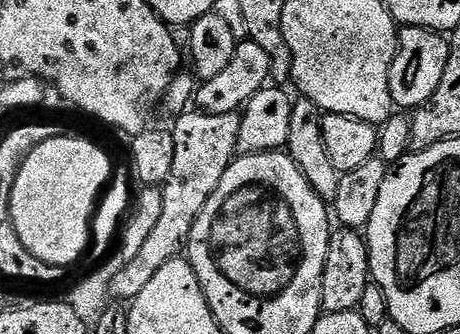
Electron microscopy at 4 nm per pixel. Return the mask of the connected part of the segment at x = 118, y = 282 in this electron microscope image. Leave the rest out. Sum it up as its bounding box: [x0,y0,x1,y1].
[110,112,242,304]

